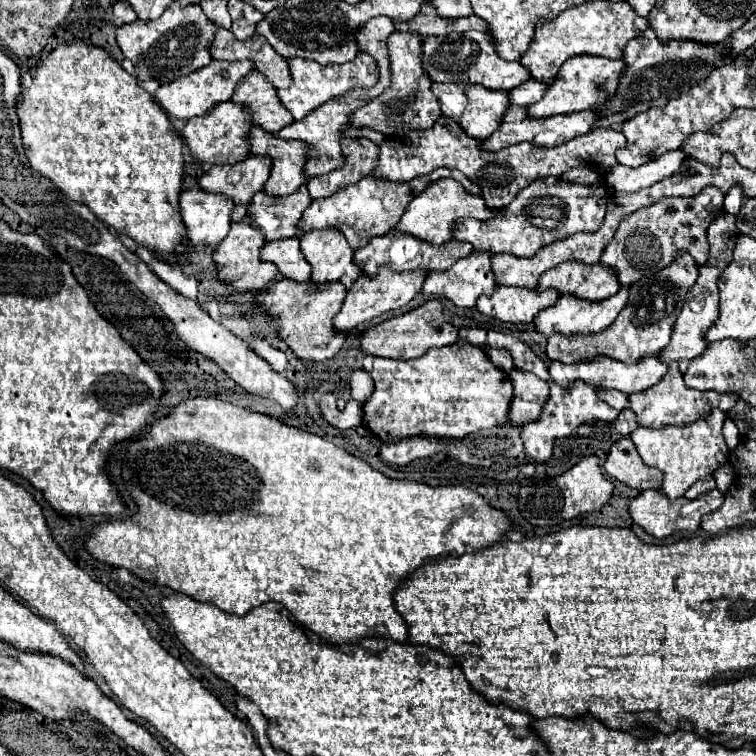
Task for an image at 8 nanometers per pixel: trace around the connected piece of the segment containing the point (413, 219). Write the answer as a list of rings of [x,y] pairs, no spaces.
[[[439,179],[439,183],[433,183],[417,195],[409,205],[403,217],[397,223],[397,231],[409,233],[421,241],[427,241],[431,245],[441,245],[451,241],[451,223],[459,217],[475,217],[475,219],[491,219],[491,215],[499,215],[499,211],[487,211],[487,205],[483,203],[483,197],[475,197],[467,193],[457,181],[453,179]]]

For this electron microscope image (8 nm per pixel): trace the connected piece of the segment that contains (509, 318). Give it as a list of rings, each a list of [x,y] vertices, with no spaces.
[[[497,287],[491,295],[481,295],[475,309],[487,317],[493,317],[501,323],[527,325],[533,317],[551,307],[557,301],[555,291],[539,295],[537,291],[523,291],[519,287]]]

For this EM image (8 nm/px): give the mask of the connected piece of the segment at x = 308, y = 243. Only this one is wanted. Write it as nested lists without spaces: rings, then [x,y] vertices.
[[[309,231],[301,235],[301,253],[311,265],[311,283],[323,285],[339,281],[347,289],[361,275],[355,267],[353,251],[337,231]]]

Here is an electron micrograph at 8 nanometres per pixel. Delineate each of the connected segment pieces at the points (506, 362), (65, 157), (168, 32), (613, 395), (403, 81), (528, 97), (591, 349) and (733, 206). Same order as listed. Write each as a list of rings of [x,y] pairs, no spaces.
[[[485,347],[485,353],[487,353],[487,359],[501,371],[509,373],[511,371],[511,355],[507,355],[505,351],[499,351],[499,349],[491,349],[491,347]]]
[[[85,41],[61,43],[37,67],[31,85],[21,91],[17,115],[25,155],[37,173],[51,179],[69,199],[87,205],[117,233],[127,233],[139,245],[155,251],[159,259],[177,257],[175,247],[185,237],[181,215],[177,215],[183,185],[183,139],[159,103],[115,59]]]
[[[171,3],[171,7],[159,17],[159,21],[143,23],[141,19],[135,19],[133,23],[117,27],[115,37],[123,55],[129,61],[133,61],[137,79],[141,81],[155,79],[159,83],[171,83],[211,63],[209,47],[211,39],[215,37],[215,31],[217,25],[205,17],[199,5]]]
[[[599,391],[599,397],[601,397],[603,401],[607,401],[615,411],[623,411],[623,409],[629,407],[627,395],[623,395],[623,393],[619,393],[619,391]]]
[[[391,33],[389,43],[389,59],[391,59],[391,85],[379,97],[367,101],[365,107],[355,109],[349,115],[349,125],[355,129],[373,129],[383,133],[385,137],[399,137],[407,131],[421,131],[431,127],[439,115],[439,103],[431,93],[431,81],[423,75],[423,67],[419,63],[419,43],[421,35],[411,33]]]
[[[529,79],[509,93],[509,103],[519,107],[529,107],[531,103],[539,101],[545,95],[545,91],[547,91],[545,83],[535,83],[535,79]]]
[[[679,255],[671,267],[651,275],[651,279],[639,279],[629,287],[627,305],[621,309],[619,317],[607,331],[599,335],[579,335],[579,339],[561,339],[561,335],[553,335],[547,341],[547,357],[551,361],[561,363],[577,363],[577,361],[593,361],[595,357],[611,357],[623,363],[637,363],[643,357],[657,355],[663,347],[667,347],[671,339],[671,327],[685,303],[687,291],[695,285],[699,275],[699,265],[693,263],[691,255]]]
[[[735,187],[735,189],[731,189],[729,193],[727,193],[727,197],[725,197],[725,211],[727,213],[737,213],[739,211],[739,207],[741,207],[741,203],[743,203],[745,199],[743,199],[743,193],[739,191],[739,187]]]

